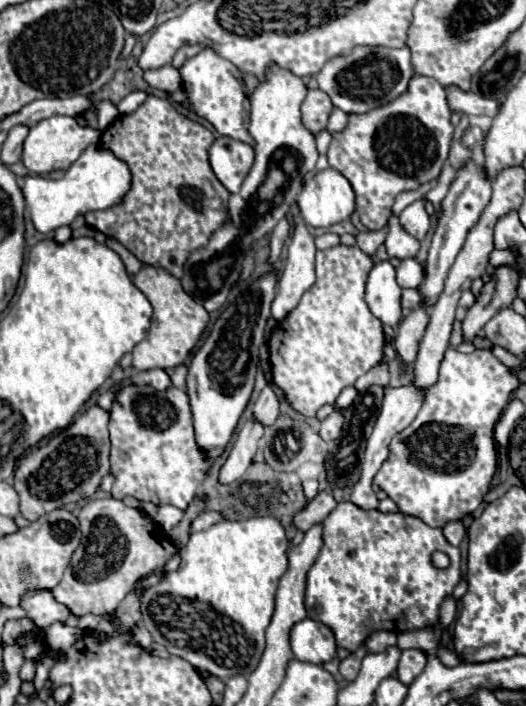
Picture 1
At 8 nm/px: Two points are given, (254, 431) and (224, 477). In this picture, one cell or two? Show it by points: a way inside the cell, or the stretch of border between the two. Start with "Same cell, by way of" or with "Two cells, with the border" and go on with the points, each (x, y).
Same cell, by way of (233, 464)

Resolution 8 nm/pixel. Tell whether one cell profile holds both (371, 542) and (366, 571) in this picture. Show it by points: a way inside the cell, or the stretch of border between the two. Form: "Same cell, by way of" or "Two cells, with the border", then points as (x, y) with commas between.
Same cell, by way of (370, 557)

